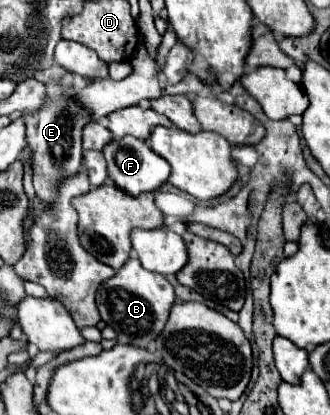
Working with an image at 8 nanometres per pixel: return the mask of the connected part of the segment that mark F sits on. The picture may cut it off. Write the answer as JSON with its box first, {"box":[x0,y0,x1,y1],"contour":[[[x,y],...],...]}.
{"box":[102,135,170,195],"contour":[[[126,135],[122,139],[112,139],[104,147],[102,153],[104,153],[106,165],[108,165],[108,181],[130,195],[140,195],[144,191],[156,191],[170,175],[170,165],[166,163],[166,159],[162,159],[158,153],[154,153],[144,139],[134,139],[130,135]]]}

